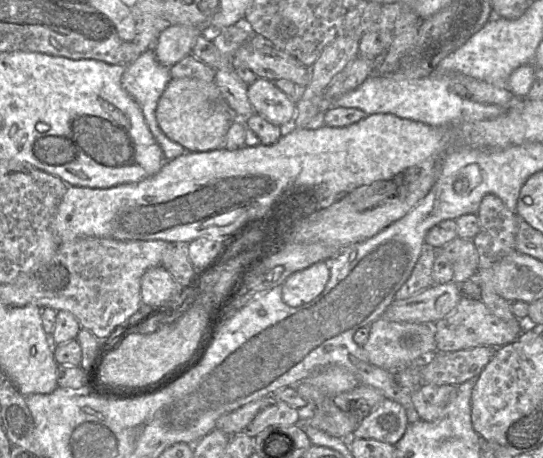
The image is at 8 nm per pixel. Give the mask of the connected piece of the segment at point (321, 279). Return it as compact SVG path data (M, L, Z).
M319 261L291 274L280 286L282 300L290 307L300 307L317 298L330 278L326 261Z

